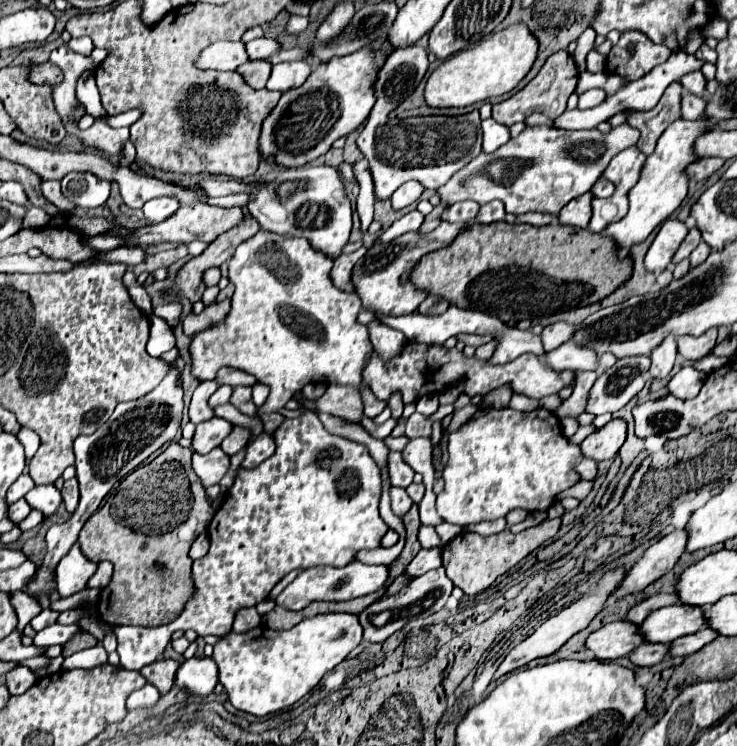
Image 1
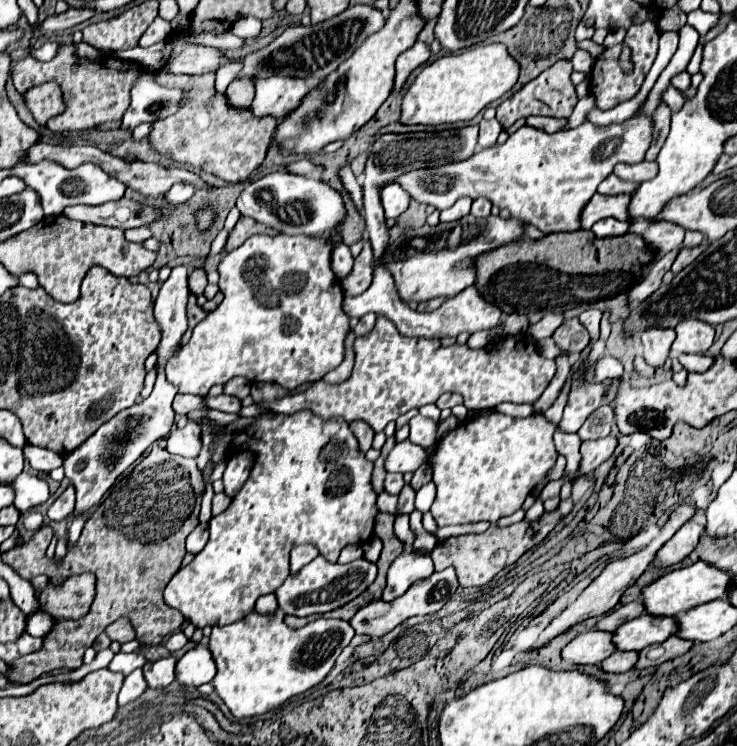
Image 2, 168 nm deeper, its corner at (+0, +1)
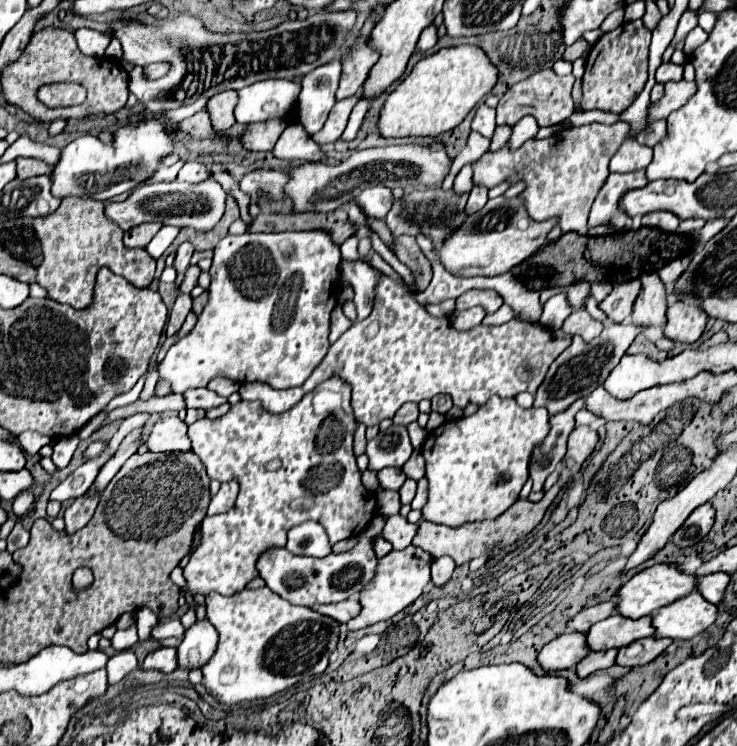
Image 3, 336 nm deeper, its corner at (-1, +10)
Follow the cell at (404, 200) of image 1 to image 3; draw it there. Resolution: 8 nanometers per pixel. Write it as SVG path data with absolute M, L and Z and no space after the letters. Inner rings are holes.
M375 185L363 191L363 195L355 197L355 201L361 205L361 209L367 213L367 217L383 219L389 209L393 207L393 193L385 185Z

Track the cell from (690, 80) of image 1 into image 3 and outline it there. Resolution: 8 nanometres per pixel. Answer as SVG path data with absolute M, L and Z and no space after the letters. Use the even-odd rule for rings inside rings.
M661 63L661 67L655 73L657 83L679 81L681 77L683 77L683 65L677 65L677 63Z

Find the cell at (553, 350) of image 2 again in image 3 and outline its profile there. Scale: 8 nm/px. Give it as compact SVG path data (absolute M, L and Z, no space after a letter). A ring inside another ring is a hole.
M613 323L613 325L607 325L603 333L589 343L573 335L571 345L551 363L549 373L545 381L541 383L541 389L537 389L535 407L547 407L551 415L557 415L565 411L579 397L589 395L593 389L597 389L605 381L609 371L621 361L627 347L633 343L635 335L639 335L641 331L643 329L637 329L633 323Z

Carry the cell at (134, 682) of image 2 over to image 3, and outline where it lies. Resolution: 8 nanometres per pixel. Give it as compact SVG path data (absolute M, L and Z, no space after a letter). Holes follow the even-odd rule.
M121 651L121 653L113 655L109 659L109 665L107 665L109 683L117 685L119 681L123 681L135 669L139 669L139 663L137 663L137 657L135 657L133 651Z

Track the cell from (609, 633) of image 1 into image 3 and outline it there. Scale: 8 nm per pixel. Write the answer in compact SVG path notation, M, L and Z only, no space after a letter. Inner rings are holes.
M567 631L559 637L555 637L551 643L547 643L539 653L539 663L543 669L571 669L577 665L577 661L585 659L589 655L587 635L577 631Z

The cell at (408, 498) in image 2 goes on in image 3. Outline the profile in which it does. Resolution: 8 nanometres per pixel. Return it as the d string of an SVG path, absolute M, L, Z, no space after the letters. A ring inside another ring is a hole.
M383 491L381 495L377 495L377 507L379 507L379 513L385 515L385 517L391 517L391 515L399 513L399 509L401 509L399 493Z

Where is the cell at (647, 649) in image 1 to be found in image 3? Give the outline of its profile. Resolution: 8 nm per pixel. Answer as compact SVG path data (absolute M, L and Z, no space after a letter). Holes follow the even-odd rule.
M609 649L609 651L591 651L579 665L577 665L577 673L579 677L587 677L595 671L603 671L609 669L611 665L615 665L617 659L617 649Z

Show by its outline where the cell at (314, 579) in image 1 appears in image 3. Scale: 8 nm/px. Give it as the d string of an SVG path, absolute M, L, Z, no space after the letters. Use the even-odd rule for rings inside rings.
M385 517L379 523L371 523L365 535L359 535L359 543L347 553L331 553L327 557L307 557L307 555L293 555L287 549L267 549L259 561L257 569L259 575L265 579L267 587L277 593L281 599L289 601L291 605L323 605L323 603L339 603L349 599L351 595L359 593L375 575L377 557L373 553L371 541L381 535Z

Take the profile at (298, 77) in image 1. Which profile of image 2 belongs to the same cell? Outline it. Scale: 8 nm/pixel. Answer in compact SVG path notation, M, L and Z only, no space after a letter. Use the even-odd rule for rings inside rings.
M272 76L268 80L256 82L256 96L250 106L256 118L272 116L278 122L284 120L298 104L304 94L308 94L308 84L302 78Z

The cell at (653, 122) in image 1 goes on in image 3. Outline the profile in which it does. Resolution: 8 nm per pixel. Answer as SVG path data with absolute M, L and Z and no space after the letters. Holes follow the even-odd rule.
M661 119L661 121L655 121L647 131L645 131L645 135L643 137L639 137L637 135L637 141L641 143L641 145L647 145L647 147L655 147L663 137L667 135L667 121L665 119Z

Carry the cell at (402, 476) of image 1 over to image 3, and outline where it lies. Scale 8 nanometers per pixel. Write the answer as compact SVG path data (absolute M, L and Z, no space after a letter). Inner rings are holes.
M385 467L379 471L379 483L383 489L391 489L391 491L399 491L403 481L407 479L407 475L403 473L401 467L393 469L393 467Z

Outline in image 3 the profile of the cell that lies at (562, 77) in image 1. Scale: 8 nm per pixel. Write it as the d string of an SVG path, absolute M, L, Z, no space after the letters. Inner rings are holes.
M541 69L541 71L533 73L533 77L527 77L525 81L513 85L499 99L499 105L497 105L497 125L503 125L503 123L515 125L525 115L533 115L535 119L539 119L539 127L555 125L555 123L565 121L573 113L573 99L571 99L573 83L575 83L573 75L559 77L553 69Z

